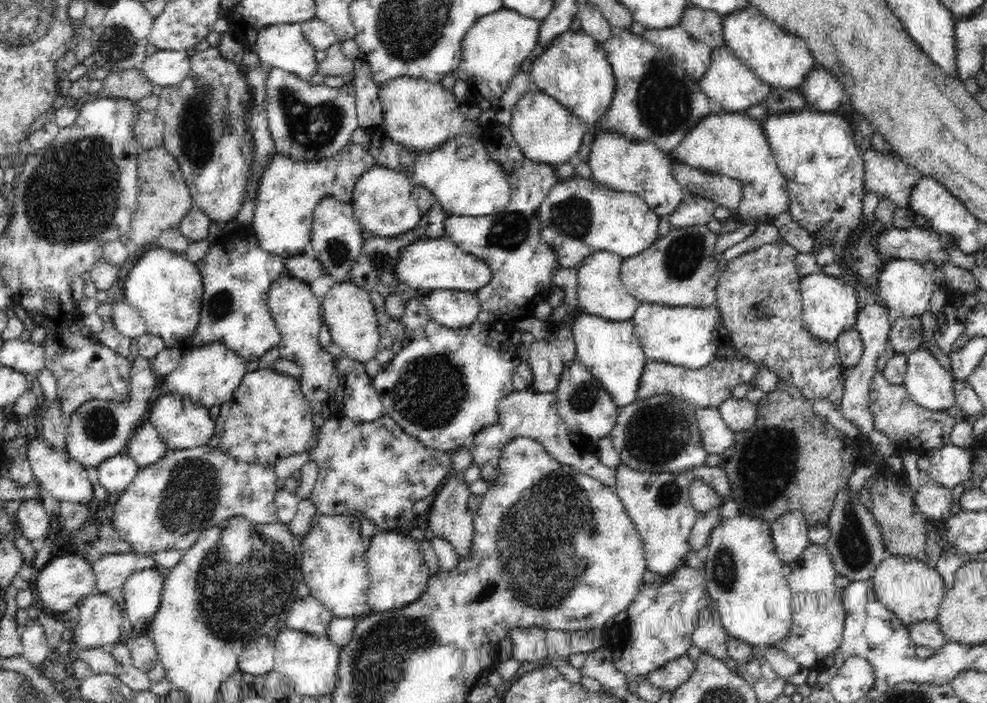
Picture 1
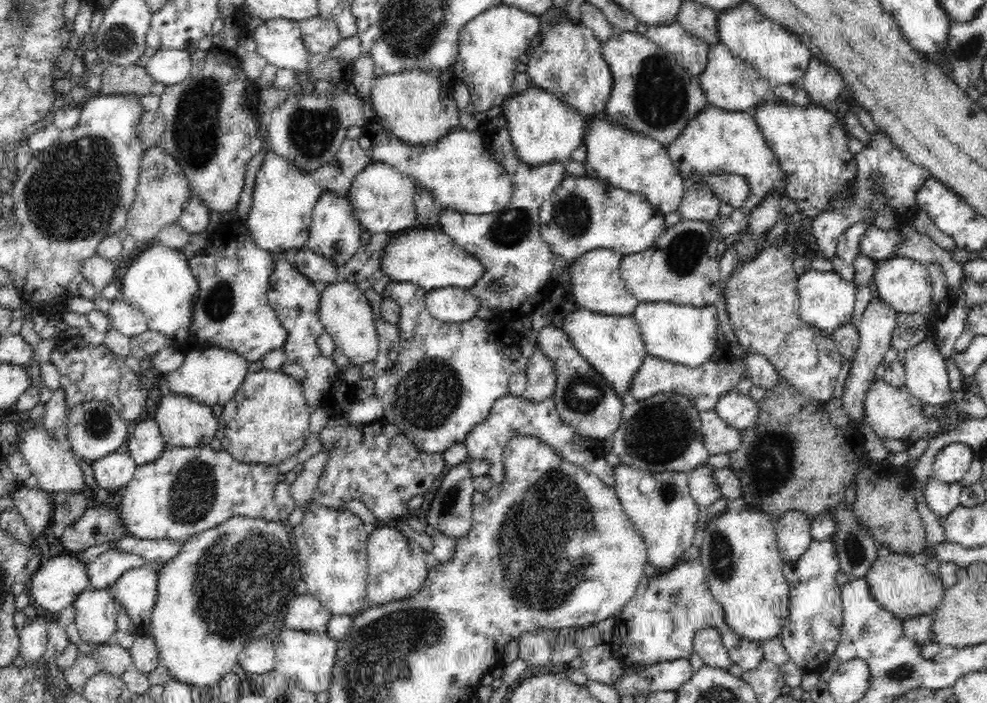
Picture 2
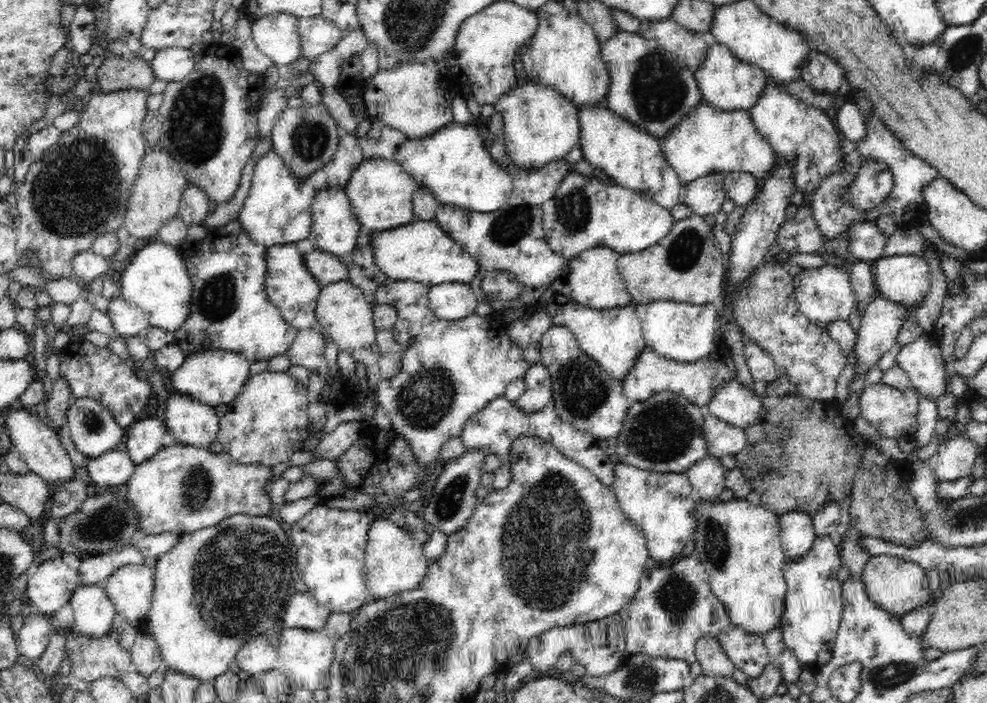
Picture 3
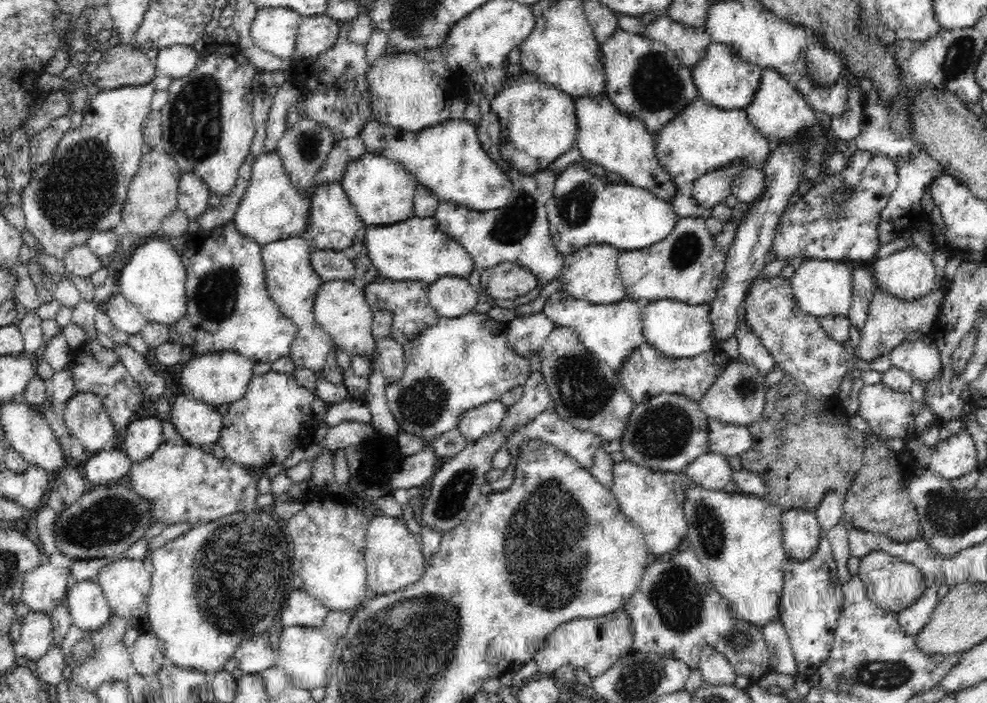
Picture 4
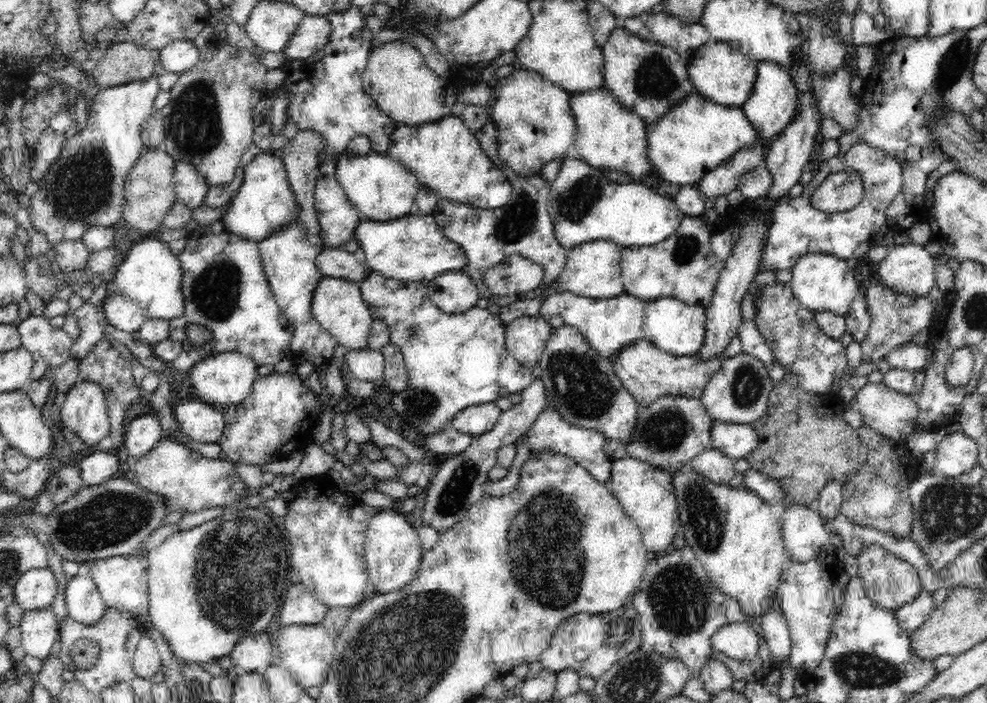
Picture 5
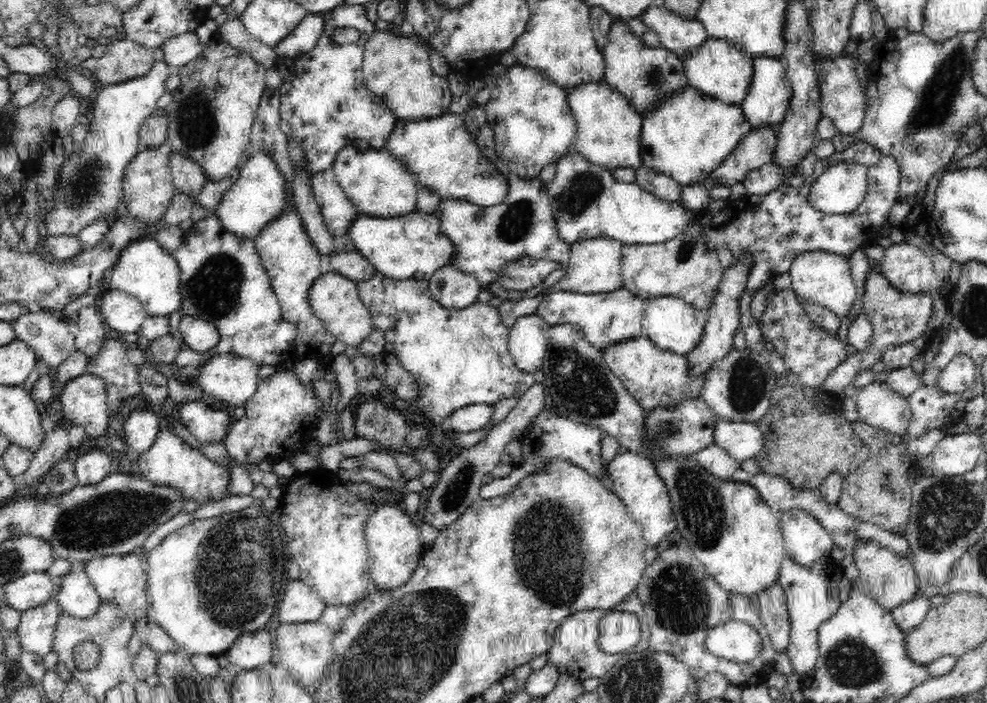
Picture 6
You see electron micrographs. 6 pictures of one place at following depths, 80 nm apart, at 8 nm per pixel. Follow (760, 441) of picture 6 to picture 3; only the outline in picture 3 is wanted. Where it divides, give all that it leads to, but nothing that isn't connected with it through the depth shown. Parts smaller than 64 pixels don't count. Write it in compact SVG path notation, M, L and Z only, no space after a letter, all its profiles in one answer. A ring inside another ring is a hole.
M702 407L705 422L703 425L708 454L720 457L735 455L748 446L744 428L737 428L710 415L708 408Z

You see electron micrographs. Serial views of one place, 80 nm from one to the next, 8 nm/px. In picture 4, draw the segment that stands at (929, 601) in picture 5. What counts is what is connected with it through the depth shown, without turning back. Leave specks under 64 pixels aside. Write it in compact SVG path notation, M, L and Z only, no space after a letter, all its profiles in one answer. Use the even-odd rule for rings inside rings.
M938 583L930 584L914 604L897 613L897 621L903 632L915 637L924 628L939 602L938 588Z

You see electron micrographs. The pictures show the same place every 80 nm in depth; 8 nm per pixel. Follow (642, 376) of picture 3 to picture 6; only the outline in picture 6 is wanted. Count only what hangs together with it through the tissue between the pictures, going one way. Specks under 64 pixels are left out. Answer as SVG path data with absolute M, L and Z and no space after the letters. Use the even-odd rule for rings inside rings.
M640 335L605 346L601 351L610 371L624 384L628 393L645 409L665 408L687 399L700 398L706 374L692 377L686 356L662 351L649 338Z

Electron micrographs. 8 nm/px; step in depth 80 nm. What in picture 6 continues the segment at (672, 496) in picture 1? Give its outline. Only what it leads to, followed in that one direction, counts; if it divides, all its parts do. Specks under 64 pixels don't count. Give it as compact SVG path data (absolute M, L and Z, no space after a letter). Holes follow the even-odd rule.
M626 451L622 454L617 453L606 469L609 478L613 480L612 492L622 500L632 517L642 526L643 539L647 546L656 547L672 530L676 529L676 521L668 489L657 475L653 462L636 452Z

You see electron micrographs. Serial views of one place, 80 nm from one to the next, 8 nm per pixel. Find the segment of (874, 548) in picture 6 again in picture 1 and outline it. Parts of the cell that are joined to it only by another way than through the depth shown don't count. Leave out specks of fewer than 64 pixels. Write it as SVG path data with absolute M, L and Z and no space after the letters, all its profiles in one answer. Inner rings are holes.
M890 555L882 559L869 579L873 584L878 602L907 625L935 621L947 591L942 575L934 567L930 568L925 560L918 561L910 558L909 555Z

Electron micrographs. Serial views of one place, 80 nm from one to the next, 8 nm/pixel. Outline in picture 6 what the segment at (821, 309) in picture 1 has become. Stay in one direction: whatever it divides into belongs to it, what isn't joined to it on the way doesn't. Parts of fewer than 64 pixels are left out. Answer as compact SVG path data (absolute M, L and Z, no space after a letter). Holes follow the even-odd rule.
M826 251L803 252L793 260L789 268L791 289L798 298L814 301L814 304L831 310L839 317L847 316L858 290L850 273L850 261L844 255Z

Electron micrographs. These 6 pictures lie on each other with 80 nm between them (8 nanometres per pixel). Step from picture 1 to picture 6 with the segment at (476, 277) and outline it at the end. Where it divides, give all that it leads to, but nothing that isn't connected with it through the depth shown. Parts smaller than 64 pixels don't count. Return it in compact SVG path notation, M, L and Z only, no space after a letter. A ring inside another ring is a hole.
M418 210L404 216L373 217L358 212L347 232L355 250L374 265L376 272L396 280L429 280L439 268L453 263L454 245L441 231L435 214Z

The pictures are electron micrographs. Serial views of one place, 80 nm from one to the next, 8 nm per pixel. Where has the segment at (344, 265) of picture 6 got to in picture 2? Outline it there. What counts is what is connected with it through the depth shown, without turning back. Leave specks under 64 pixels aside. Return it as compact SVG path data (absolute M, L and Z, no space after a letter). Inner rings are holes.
M305 248L299 252L294 258L294 265L298 267L300 273L304 273L308 279L315 282L326 282L326 284L334 284L338 281L338 267L330 257L323 257Z

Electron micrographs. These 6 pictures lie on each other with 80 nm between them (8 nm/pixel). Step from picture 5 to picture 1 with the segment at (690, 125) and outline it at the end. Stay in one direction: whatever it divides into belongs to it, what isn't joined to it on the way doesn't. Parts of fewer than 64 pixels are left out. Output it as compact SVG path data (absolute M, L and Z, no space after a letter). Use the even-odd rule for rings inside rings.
M746 112L710 113L708 116L702 117L702 120L699 120L698 124L695 124L694 128L690 129L690 132L686 134L686 136L682 139L682 142L678 144L675 150L672 150L672 152L670 152L668 156L672 160L672 163L687 164L687 166L690 166L692 168L698 168L701 169L702 171L713 173L714 175L730 176L730 178L740 180L740 183L742 183L742 190L743 190L742 200L740 200L740 204L738 208L736 208L736 211L731 212L731 215L736 214L738 216L738 220L740 223L750 222L750 224L755 224L755 226L758 226L759 224L762 223L770 224L776 220L776 218L779 216L781 212L789 210L787 180L785 179L784 173L782 173L782 171L778 168L778 163L774 159L774 156L772 155L772 150L769 147L769 142L768 139L766 138L766 135L764 134L761 123L758 122L756 119L750 117L750 115L746 115Z

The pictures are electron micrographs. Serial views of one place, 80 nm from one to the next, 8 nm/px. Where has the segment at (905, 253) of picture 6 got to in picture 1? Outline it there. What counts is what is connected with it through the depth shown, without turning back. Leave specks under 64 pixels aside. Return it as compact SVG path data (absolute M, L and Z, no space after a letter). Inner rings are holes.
M890 259L882 265L879 275L875 279L879 288L882 302L885 302L890 312L894 315L913 317L922 315L929 308L930 298L934 294L936 282L931 271L926 270L924 265L916 260Z

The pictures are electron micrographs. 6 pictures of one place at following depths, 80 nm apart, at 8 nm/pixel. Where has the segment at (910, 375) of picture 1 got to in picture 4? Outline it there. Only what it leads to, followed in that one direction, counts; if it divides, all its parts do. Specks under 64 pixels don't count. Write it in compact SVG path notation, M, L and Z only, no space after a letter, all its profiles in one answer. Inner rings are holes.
M928 335L922 339L906 340L890 353L892 365L904 370L915 380L928 386L942 374L942 361L936 343Z

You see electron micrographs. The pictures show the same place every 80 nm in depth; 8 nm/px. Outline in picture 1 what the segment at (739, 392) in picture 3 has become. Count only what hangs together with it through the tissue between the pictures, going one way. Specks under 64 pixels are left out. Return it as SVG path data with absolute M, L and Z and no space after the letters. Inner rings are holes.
M730 397L717 407L720 411L721 418L735 434L738 432L752 429L759 414L759 408L754 402L750 402L746 398L737 400Z

